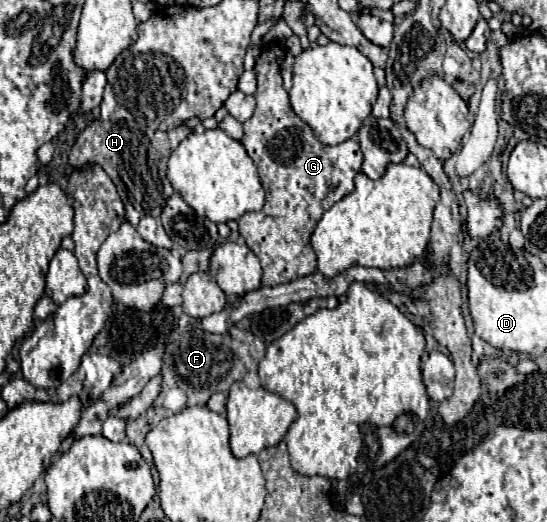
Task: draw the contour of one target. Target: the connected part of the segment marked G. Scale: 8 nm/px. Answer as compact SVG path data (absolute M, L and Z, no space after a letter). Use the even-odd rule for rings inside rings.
M264 44L260 56L256 58L254 70L256 70L256 82L258 88L254 92L256 100L256 110L250 120L244 122L244 138L242 144L248 152L248 156L256 162L260 182L266 190L266 202L262 210L258 212L246 212L238 224L240 224L240 236L244 238L246 246L258 256L262 262L262 284L266 286L276 286L290 282L294 278L304 278L312 272L316 272L316 254L310 246L310 236L322 218L322 214L334 206L338 200L342 200L346 194L354 190L354 176L360 172L362 166L362 150L354 140L344 140L336 146L326 146L312 136L312 128L304 124L290 106L288 92L282 86L282 76L280 76L280 64L284 60L286 52L278 44Z

